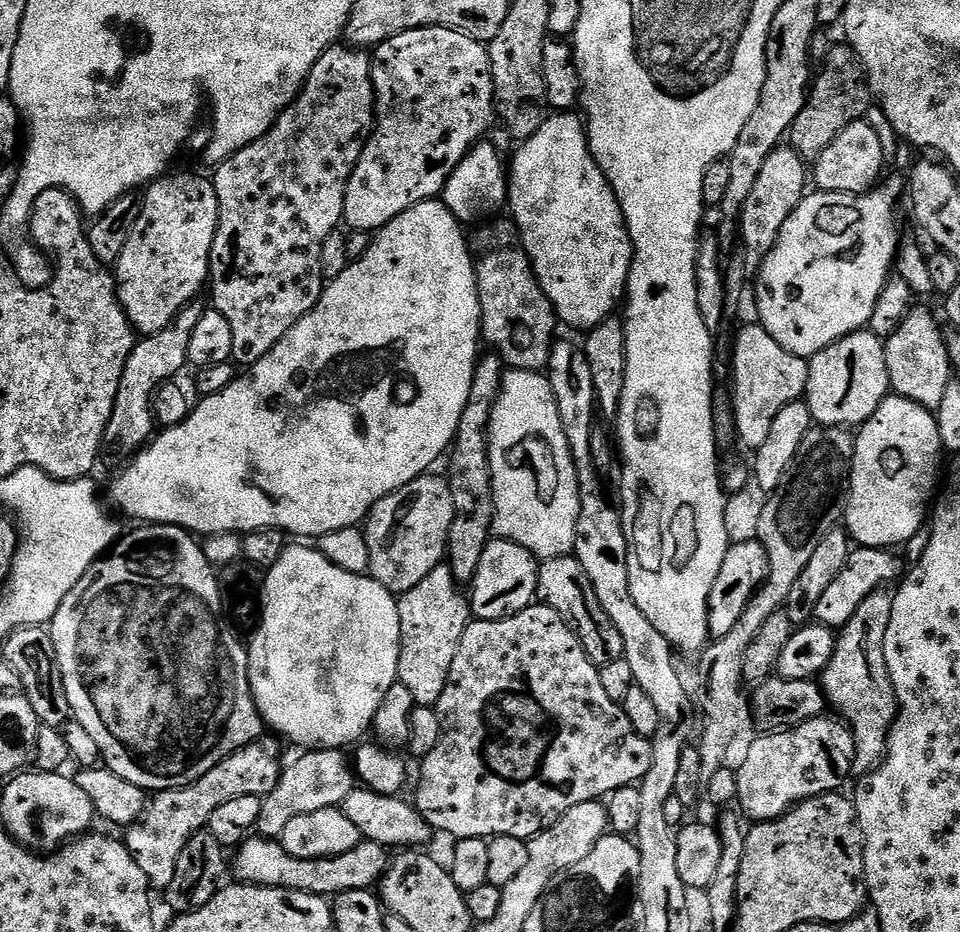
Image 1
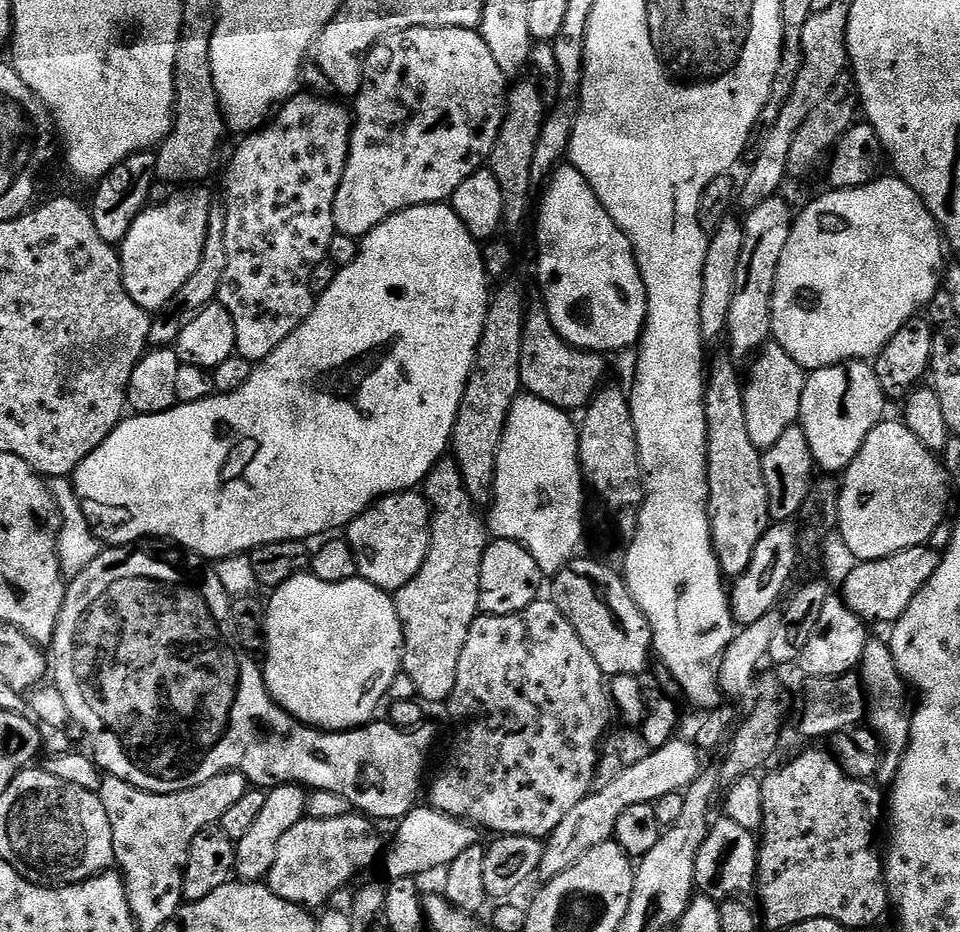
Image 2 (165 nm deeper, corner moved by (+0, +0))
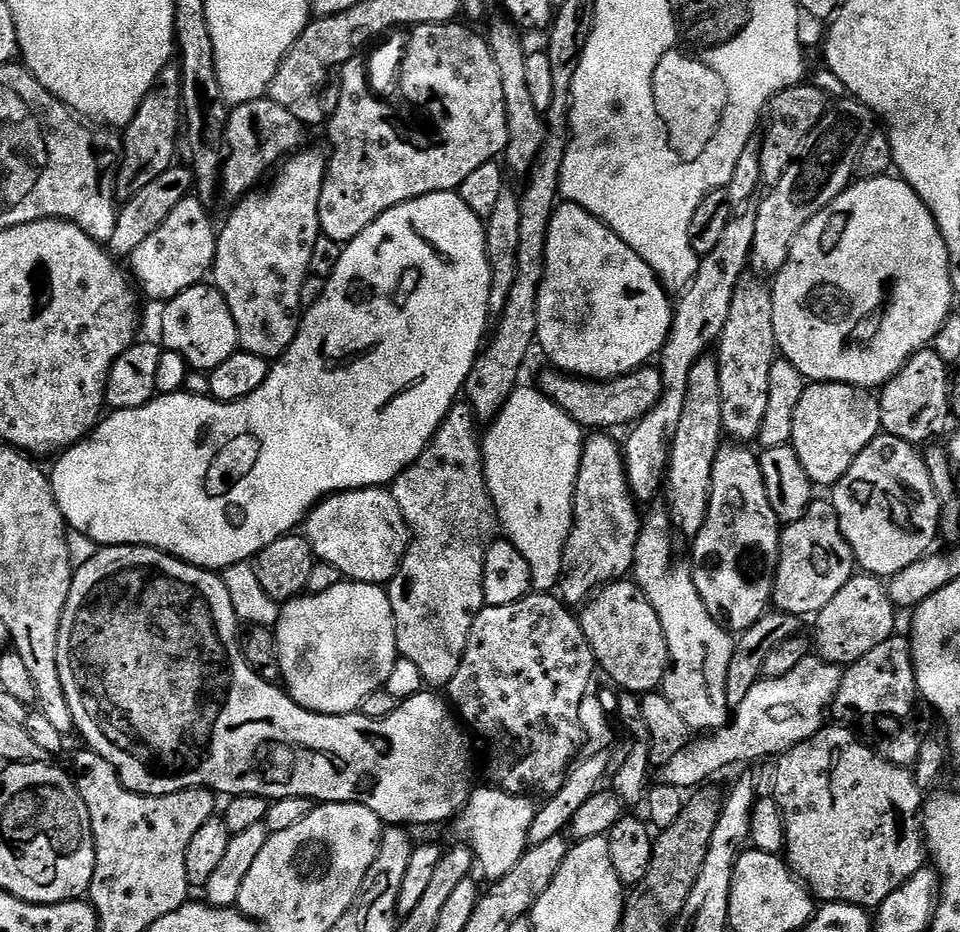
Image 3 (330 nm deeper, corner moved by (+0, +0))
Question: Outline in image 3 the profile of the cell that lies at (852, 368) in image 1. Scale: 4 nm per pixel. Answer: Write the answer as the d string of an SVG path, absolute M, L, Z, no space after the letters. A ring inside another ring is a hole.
M812 382L798 398L790 447L798 454L798 462L802 462L802 470L806 470L813 485L831 486L841 480L854 458L881 432L880 401L871 391L849 384Z

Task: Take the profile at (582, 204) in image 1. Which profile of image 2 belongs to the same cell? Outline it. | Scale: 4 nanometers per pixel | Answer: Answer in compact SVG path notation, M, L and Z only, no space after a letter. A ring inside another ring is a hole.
M565 162L552 173L547 181L548 189L544 192L544 197L540 200L540 213L536 216L536 276L540 279L540 292L542 303L546 311L550 314L550 322L554 322L554 330L567 344L573 344L575 348L584 348L587 352L598 352L609 354L608 352L620 352L623 348L639 345L640 335L644 332L644 323L648 317L648 295L646 286L642 282L640 267L636 261L636 252L632 249L632 243L626 238L624 231L616 225L614 218L602 206L598 194L594 194L592 187L582 178L582 174L571 163Z

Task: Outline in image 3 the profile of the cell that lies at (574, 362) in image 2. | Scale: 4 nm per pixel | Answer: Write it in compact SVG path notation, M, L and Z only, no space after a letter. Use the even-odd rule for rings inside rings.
M645 366L628 372L625 376L618 376L607 382L603 380L585 380L582 376L570 376L566 372L551 370L540 376L539 391L544 393L550 402L554 402L563 410L575 424L580 425L584 430L616 430L612 428L624 428L635 425L636 421L646 415L659 402L660 395L664 393L664 383L660 377L659 367Z

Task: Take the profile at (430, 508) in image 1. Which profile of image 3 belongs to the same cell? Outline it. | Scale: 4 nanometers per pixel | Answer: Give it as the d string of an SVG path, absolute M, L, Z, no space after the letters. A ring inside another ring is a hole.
M387 487L337 492L321 500L302 525L302 535L319 563L334 566L345 581L387 585L396 577L408 549L408 523Z

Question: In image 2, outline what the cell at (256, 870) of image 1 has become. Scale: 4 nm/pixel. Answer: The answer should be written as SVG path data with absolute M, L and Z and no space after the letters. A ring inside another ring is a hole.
M417 806L410 809L395 828L396 833L393 834L392 841L389 844L387 841L382 852L384 872L388 875L389 881L407 876L421 878L420 876L434 871L435 868L444 870L454 862L458 854L478 843L477 829L468 821L455 820L452 816L442 814L437 808L431 806L425 808Z

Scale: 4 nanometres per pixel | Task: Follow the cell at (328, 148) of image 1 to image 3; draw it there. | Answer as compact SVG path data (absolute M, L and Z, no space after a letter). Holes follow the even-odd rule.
M305 146L293 152L271 177L267 187L248 193L233 207L236 209L229 214L224 229L221 227L216 237L216 262L212 265L210 276L215 288L226 298L230 314L234 314L240 348L250 354L258 354L269 362L275 361L288 349L300 329L302 282L306 282L310 275L314 242L318 242L322 235L320 199L327 173L328 156L325 149L323 152L320 148Z

